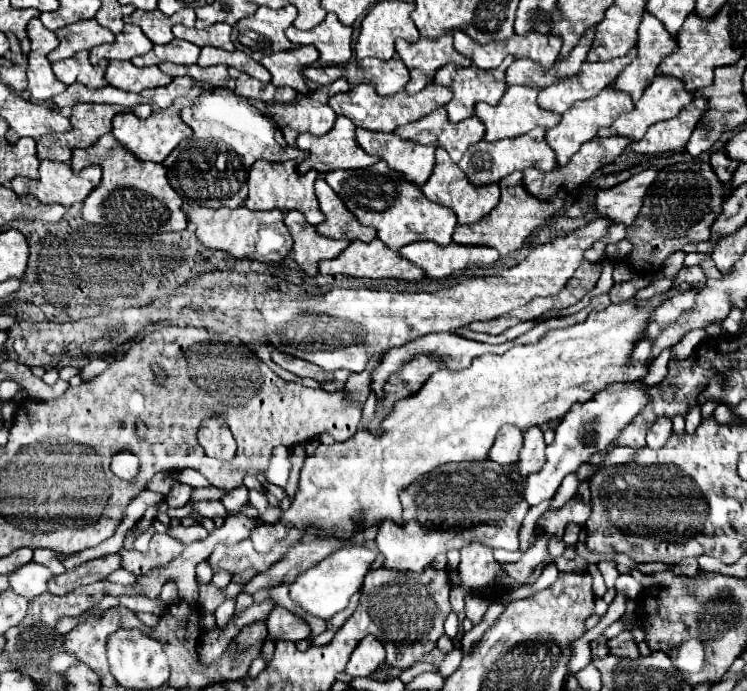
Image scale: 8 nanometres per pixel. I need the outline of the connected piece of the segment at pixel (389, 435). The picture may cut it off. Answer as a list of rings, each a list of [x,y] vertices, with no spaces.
[[[663,293],[663,295],[653,297],[653,299],[649,299],[649,301],[635,301],[635,299],[631,299],[631,301],[619,303],[619,305],[613,305],[613,303],[611,303],[605,311],[599,311],[599,313],[597,313],[597,311],[591,311],[583,323],[577,323],[577,325],[567,327],[567,329],[547,331],[547,333],[541,337],[541,341],[535,343],[535,345],[527,345],[527,347],[517,345],[517,347],[509,349],[509,351],[503,353],[503,355],[489,355],[489,353],[487,353],[487,355],[481,355],[481,357],[473,359],[473,363],[471,363],[467,369],[461,369],[461,371],[439,369],[437,373],[433,373],[433,375],[429,377],[429,381],[419,389],[419,393],[415,393],[415,395],[411,395],[411,397],[405,397],[405,399],[399,399],[399,401],[395,403],[393,413],[391,413],[391,415],[383,421],[383,425],[381,425],[381,429],[383,429],[381,435],[373,435],[373,433],[369,433],[369,431],[359,429],[359,431],[355,433],[355,437],[347,439],[345,443],[319,445],[319,447],[315,449],[315,453],[309,455],[309,457],[305,459],[305,465],[303,465],[303,469],[301,469],[301,479],[299,479],[299,491],[297,491],[297,495],[293,497],[290,507],[281,514],[279,521],[284,521],[287,529],[293,529],[293,527],[295,527],[295,529],[299,529],[301,533],[307,533],[305,529],[315,527],[315,529],[319,529],[319,535],[321,535],[321,537],[337,537],[337,539],[343,539],[343,541],[355,539],[355,535],[357,535],[359,531],[363,531],[363,529],[367,529],[367,527],[371,527],[371,525],[379,525],[379,523],[385,521],[385,519],[391,519],[393,523],[403,525],[403,519],[401,519],[403,509],[401,509],[401,501],[399,501],[399,491],[405,489],[407,485],[411,485],[411,483],[413,483],[417,477],[421,477],[423,473],[433,471],[435,467],[445,465],[445,463],[461,463],[461,461],[479,461],[479,459],[487,459],[487,453],[489,453],[491,445],[495,443],[499,429],[501,429],[503,425],[507,425],[507,423],[511,423],[511,425],[515,425],[517,429],[525,431],[525,429],[529,429],[529,427],[533,427],[533,425],[543,425],[543,423],[549,423],[549,421],[557,421],[557,419],[565,417],[565,413],[567,413],[575,403],[583,403],[583,401],[591,399],[597,391],[603,391],[607,385],[611,385],[611,383],[615,383],[615,381],[635,381],[635,379],[643,379],[643,377],[647,375],[647,365],[639,365],[639,363],[629,365],[629,355],[631,355],[631,349],[633,349],[633,343],[643,335],[643,329],[645,329],[649,311],[651,311],[655,305],[659,305],[661,299],[667,299],[667,297],[671,297],[671,293]]]

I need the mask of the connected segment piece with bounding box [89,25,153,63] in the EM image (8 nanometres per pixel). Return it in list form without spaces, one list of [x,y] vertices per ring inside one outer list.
[[[125,25],[125,29],[115,37],[115,43],[99,45],[89,53],[91,53],[91,63],[99,63],[101,59],[127,61],[135,55],[145,55],[147,51],[151,51],[151,47],[153,43],[145,37],[145,33],[141,33],[137,25]]]

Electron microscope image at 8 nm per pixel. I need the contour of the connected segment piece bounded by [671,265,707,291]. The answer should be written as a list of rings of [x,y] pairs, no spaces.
[[[699,265],[695,267],[681,267],[679,273],[673,277],[673,287],[671,291],[677,287],[677,285],[683,285],[683,283],[691,283],[691,285],[703,285],[707,279],[705,279],[705,273]]]

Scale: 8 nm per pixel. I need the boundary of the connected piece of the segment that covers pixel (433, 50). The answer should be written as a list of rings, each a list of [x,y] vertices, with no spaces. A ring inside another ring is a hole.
[[[439,37],[435,41],[417,41],[417,43],[407,43],[407,41],[395,41],[395,51],[399,59],[407,65],[411,79],[405,87],[409,95],[419,93],[423,87],[427,87],[433,81],[433,75],[437,69],[441,69],[447,63],[455,63],[461,67],[471,65],[467,57],[463,57],[455,47],[453,47],[453,37]]]

